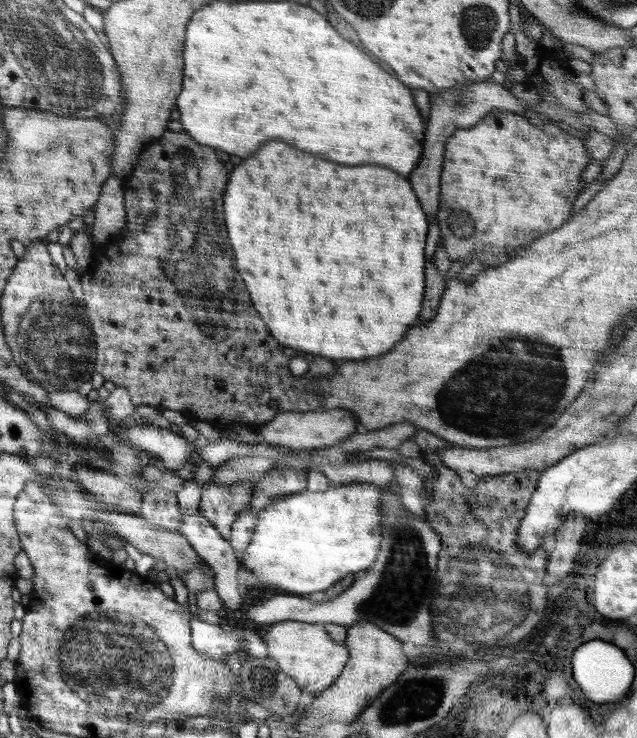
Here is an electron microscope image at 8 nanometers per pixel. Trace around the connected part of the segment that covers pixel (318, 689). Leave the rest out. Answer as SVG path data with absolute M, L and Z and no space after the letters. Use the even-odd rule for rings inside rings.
M286 620L261 629L266 641L267 656L275 660L278 668L293 678L303 693L319 695L333 683L342 672L349 657L345 644L336 644L320 623Z

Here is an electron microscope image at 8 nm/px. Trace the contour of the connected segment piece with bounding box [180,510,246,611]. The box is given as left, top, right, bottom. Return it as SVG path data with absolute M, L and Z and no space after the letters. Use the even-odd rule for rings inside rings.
M200 510L196 515L181 515L180 524L180 534L187 539L190 547L200 556L200 559L203 559L215 571L215 587L213 589L223 602L223 606L232 611L239 610L246 602L244 596L238 592L238 570L240 570L241 562L234 553L228 538L222 537Z

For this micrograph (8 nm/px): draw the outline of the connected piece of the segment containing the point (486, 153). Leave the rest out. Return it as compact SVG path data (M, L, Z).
M492 109L474 126L456 130L445 142L437 202L438 226L448 258L456 262L472 254L472 262L486 262L486 268L506 264L506 260L514 258L524 244L532 243L540 233L560 228L569 219L578 194L591 194L582 191L580 177L585 166L592 162L583 140L567 134L554 122L550 128L533 126L518 112Z

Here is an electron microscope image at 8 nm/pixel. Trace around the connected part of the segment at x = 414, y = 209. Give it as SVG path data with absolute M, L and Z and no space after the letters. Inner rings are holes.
M268 142L252 158L236 166L236 170L230 174L228 188L224 194L224 216L226 216L226 230L230 242L236 250L238 272L246 282L246 288L250 292L250 298L258 314L266 322L270 334L280 344L290 344L292 348L302 348L306 352L328 358L344 358L344 362L357 361L376 354L386 354L392 348L392 344L398 342L408 332L408 328L412 326L410 322L418 320L424 296L424 246L428 236L426 234L428 224L410 184L396 172L382 166L358 166L358 168L342 166L330 160L320 160L284 142Z

